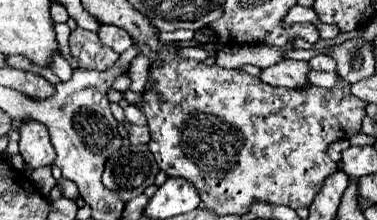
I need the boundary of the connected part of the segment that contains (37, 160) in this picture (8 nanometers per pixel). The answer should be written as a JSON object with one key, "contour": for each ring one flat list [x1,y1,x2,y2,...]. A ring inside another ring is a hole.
{"contour":[[24,122,20,124,20,154,30,168,48,166,54,162,54,148,50,144,48,128,40,122]]}

